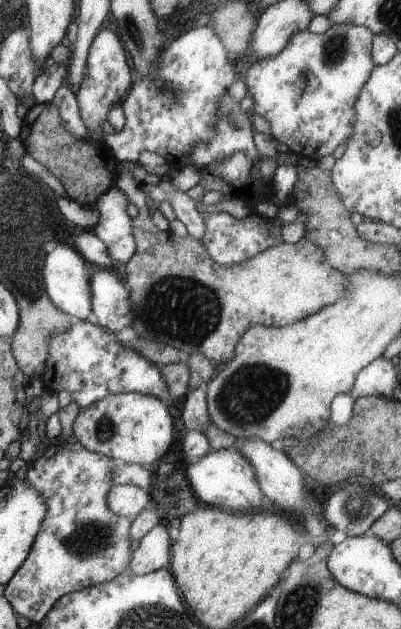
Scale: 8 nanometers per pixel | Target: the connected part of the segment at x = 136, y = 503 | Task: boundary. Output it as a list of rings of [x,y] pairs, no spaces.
[[[116,484],[107,496],[107,504],[115,515],[120,517],[137,517],[146,509],[146,503],[150,501],[148,493],[140,487],[131,484]]]

